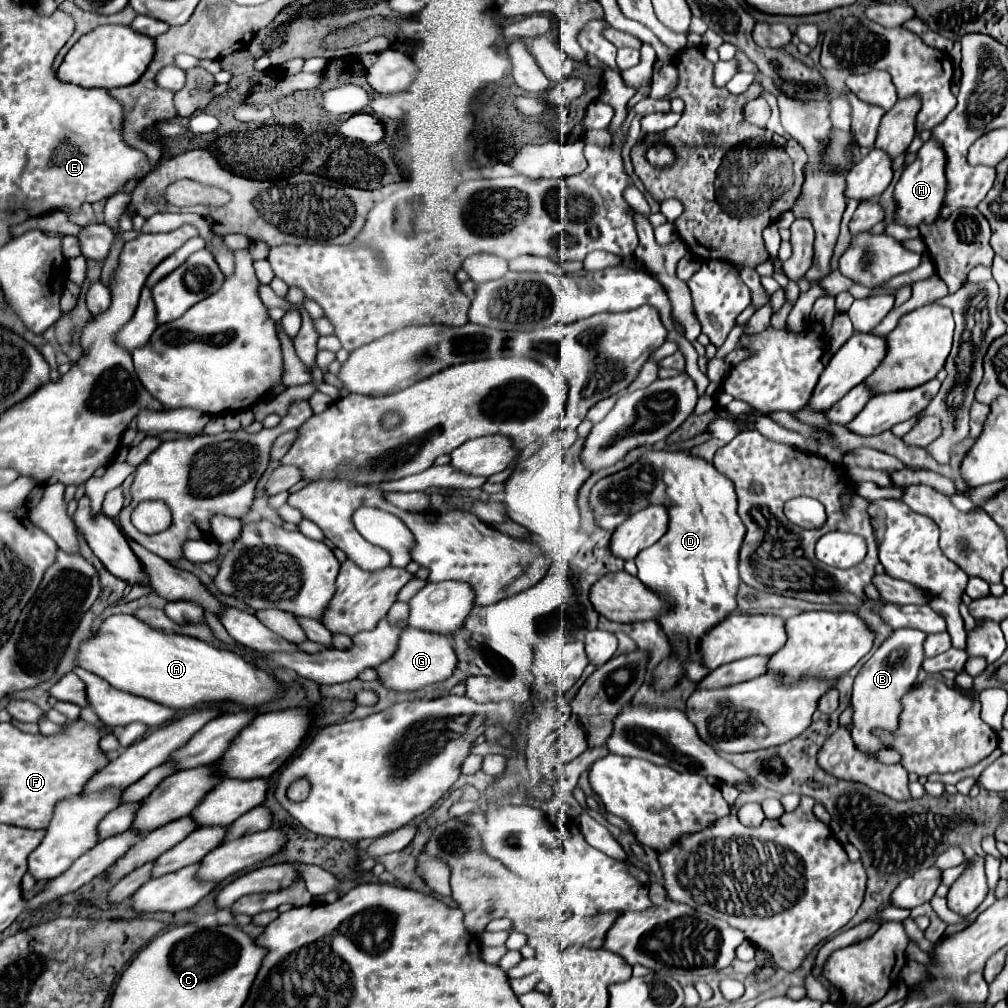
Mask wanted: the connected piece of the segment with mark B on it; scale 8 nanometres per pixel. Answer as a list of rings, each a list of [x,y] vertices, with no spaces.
[[[895,629],[873,653],[873,657],[861,667],[859,675],[855,677],[853,685],[853,741],[857,749],[871,755],[873,751],[883,749],[881,741],[871,733],[873,729],[889,729],[893,731],[897,727],[897,715],[901,711],[899,699],[911,689],[911,685],[917,681],[917,673],[923,663],[923,641],[927,635],[917,629]]]

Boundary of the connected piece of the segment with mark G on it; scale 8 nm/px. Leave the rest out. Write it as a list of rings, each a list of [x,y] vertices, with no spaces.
[[[409,627],[401,633],[399,649],[395,651],[395,655],[377,667],[377,675],[381,685],[387,687],[389,691],[405,693],[449,679],[455,671],[455,665],[457,665],[457,655],[449,643],[449,637]]]

